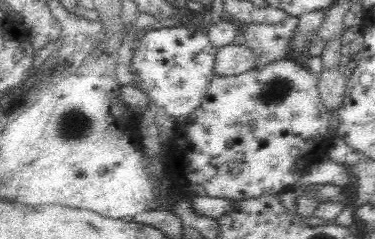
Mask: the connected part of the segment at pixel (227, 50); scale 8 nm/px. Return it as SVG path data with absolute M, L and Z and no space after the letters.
M238 40L217 48L214 57L214 77L240 75L252 69L254 63L256 63L256 52L252 52L242 40Z

